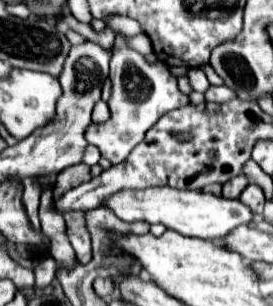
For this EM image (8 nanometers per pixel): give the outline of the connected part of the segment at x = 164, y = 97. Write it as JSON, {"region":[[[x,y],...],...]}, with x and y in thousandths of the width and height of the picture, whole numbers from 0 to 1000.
{"region":[[[443,101],[421,108],[421,147],[407,167],[407,271],[414,304],[399,330],[407,389],[370,408],[333,408],[319,422],[319,461],[363,480],[370,513],[399,520],[414,539],[458,526],[473,500],[531,454],[531,435],[553,408],[582,395],[619,356],[648,356],[692,337],[692,317],[670,310],[648,284],[648,258],[619,239],[619,219],[590,199],[538,206],[509,167],[487,167],[465,141],[465,121]]]}

